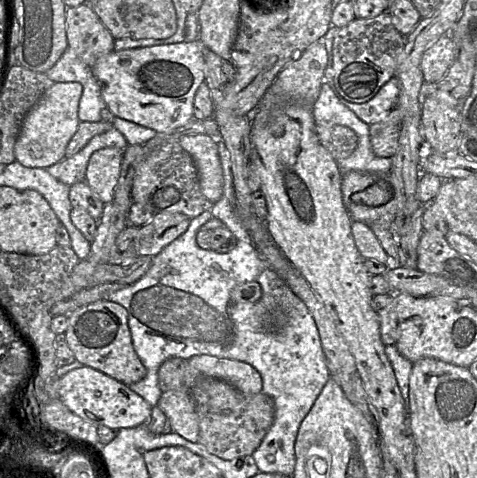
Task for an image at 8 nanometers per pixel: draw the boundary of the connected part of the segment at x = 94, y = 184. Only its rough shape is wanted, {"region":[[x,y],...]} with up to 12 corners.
{"region":[[125,149],[90,157],[84,181],[105,204],[112,201]]}

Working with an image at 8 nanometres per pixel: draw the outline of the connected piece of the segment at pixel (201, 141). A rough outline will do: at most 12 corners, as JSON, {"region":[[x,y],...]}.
{"region":[[182,136],[202,194],[223,196],[223,169],[216,138]]}

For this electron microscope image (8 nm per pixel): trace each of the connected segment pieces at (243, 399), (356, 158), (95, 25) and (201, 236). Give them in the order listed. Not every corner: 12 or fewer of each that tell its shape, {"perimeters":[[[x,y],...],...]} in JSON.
{"perimeters":[[[187,359],[163,362],[162,392],[185,391],[198,443],[252,456],[274,421],[268,395],[244,394]],[[328,84],[311,105],[320,143],[343,172],[385,174],[370,125]],[[89,3],[66,11],[68,48],[89,67],[115,39]],[[219,219],[199,229],[202,249],[227,253],[237,238]]]}

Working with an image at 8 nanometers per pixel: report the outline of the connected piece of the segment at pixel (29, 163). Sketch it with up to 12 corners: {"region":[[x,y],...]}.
{"region":[[51,86],[23,120],[15,160],[66,158],[83,87]]}

